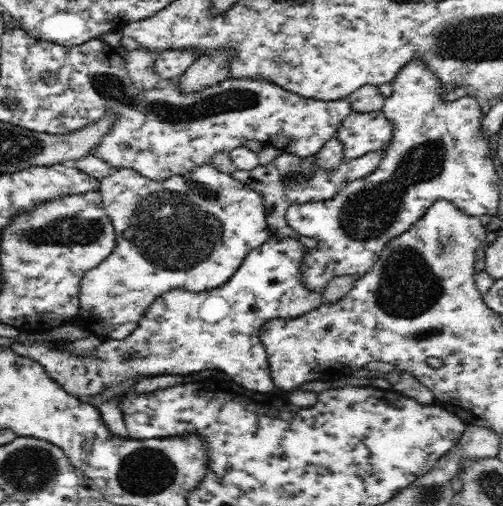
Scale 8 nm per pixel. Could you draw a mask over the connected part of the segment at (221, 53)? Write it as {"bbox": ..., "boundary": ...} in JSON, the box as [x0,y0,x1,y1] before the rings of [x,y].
{"bbox":[178,47,230,93],"boundary":[[[221,47],[211,51],[209,55],[199,56],[185,73],[178,77],[178,86],[183,93],[197,93],[217,85],[229,78],[229,64],[226,60],[230,56],[228,47]]]}

